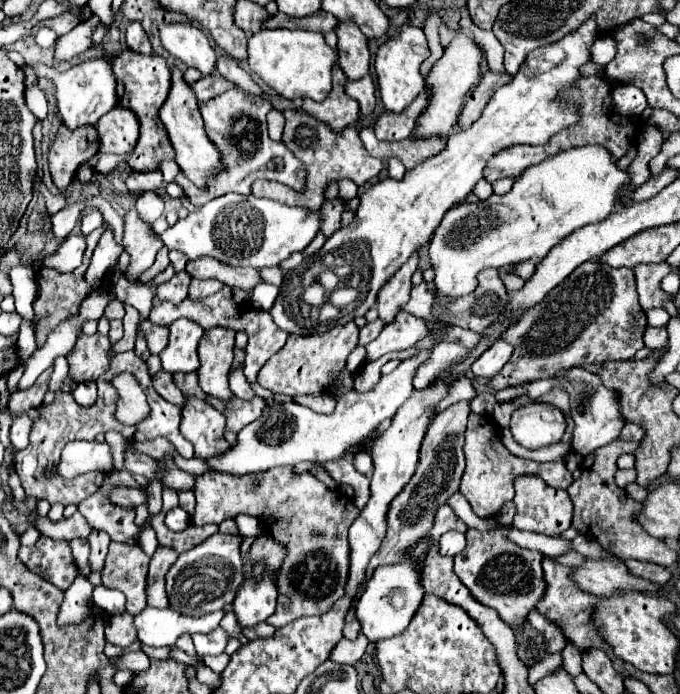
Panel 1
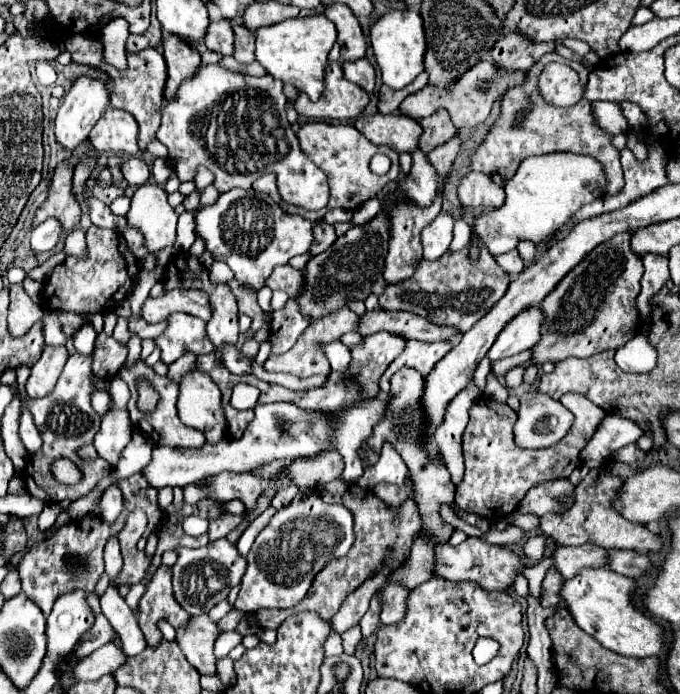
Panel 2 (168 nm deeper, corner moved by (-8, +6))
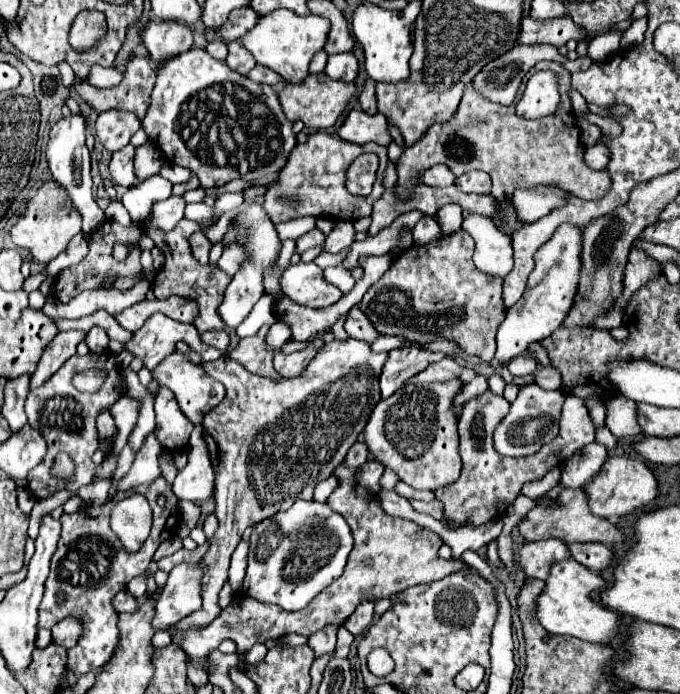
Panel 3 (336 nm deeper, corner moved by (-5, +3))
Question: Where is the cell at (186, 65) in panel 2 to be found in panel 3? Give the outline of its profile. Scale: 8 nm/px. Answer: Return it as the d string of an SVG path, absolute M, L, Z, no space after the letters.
M149 19L149 23L141 31L141 39L153 63L163 61L165 57L175 57L179 53L185 53L193 45L191 29L177 21Z

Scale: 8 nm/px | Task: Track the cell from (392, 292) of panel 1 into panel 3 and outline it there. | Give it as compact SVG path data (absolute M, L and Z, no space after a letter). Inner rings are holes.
M537 63L524 76L517 98L509 107L487 101L485 97L475 93L473 83L469 83L455 117L451 117L451 121L443 125L431 125L423 141L417 141L415 145L403 151L397 165L399 197L401 195L405 197L409 189L419 181L417 179L419 171L429 169L439 163L447 165L455 175L463 175L473 169L481 169L489 173L493 179L491 193L499 203L511 203L515 189L527 189L527 187L537 187L537 185L555 185L559 189L575 193L581 199L603 197L611 185L611 179L607 171L603 169L593 171L583 161L585 147L579 141L577 123L575 123L575 117L571 115L569 89L571 89L571 73L565 71L559 63ZM541 69L549 69L557 75L561 105L557 107L555 113L547 117L527 121L515 115L516 103L523 94L531 75Z

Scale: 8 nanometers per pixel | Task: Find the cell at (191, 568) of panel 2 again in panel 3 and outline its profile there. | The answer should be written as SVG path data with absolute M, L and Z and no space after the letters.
M181 563L169 573L167 585L155 599L153 629L169 629L201 607L201 575L203 571L195 563Z

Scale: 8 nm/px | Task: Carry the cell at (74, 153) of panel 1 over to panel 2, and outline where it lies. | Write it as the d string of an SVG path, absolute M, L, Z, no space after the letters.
M70 158L62 164L58 164L52 182L50 182L50 192L44 204L36 210L34 216L34 226L44 222L46 218L56 218L62 222L64 232L72 232L72 228L80 222L80 204L70 192L72 184L72 170L76 166L78 158Z

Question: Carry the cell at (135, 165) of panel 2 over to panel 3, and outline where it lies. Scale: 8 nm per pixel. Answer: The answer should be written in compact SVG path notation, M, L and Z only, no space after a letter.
M127 145L119 153L113 153L111 163L109 163L109 173L113 181L121 187L131 187L135 183L135 173L133 173L133 155L135 147Z

